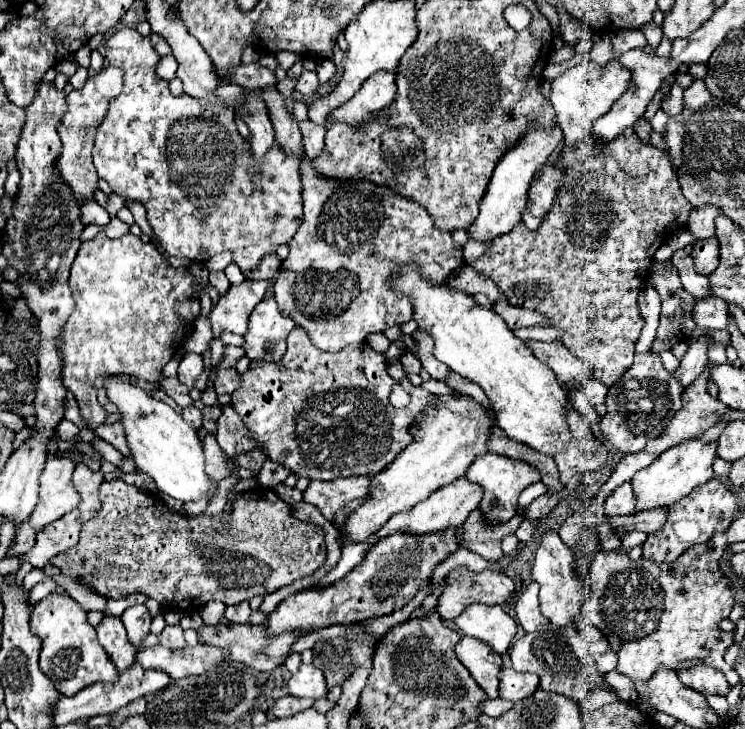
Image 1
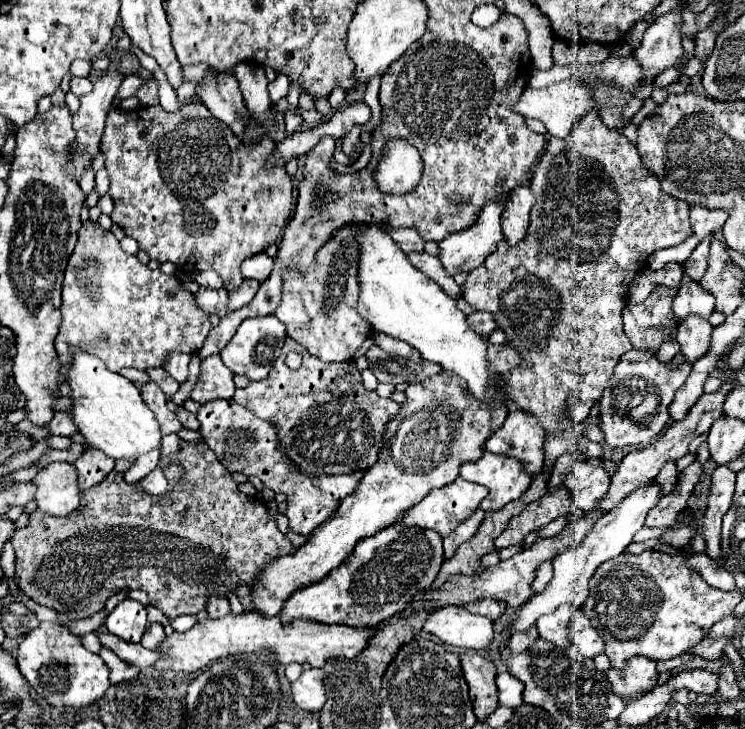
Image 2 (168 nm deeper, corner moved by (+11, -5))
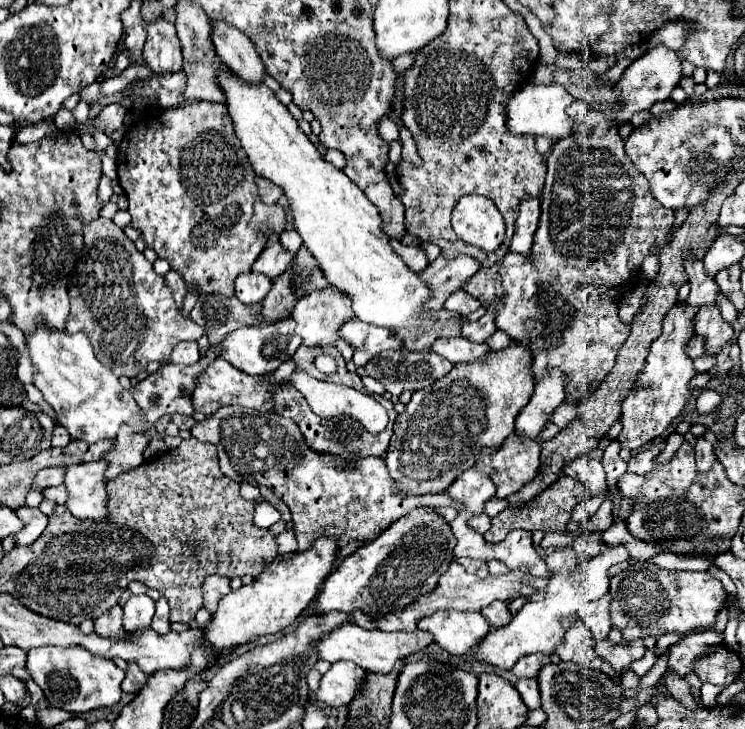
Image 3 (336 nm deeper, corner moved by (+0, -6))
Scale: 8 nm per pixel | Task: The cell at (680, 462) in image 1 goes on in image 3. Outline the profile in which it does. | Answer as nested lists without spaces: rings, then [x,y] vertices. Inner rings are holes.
[[[605,544],[603,554],[597,554],[595,558],[591,558],[589,562],[583,564],[585,566],[583,582],[573,584],[573,578],[571,578],[573,570],[565,570],[565,572],[555,574],[547,584],[545,598],[527,602],[507,626],[493,628],[485,636],[485,640],[479,644],[479,648],[475,652],[475,660],[489,662],[489,664],[495,664],[499,668],[511,670],[513,664],[525,654],[531,654],[531,652],[553,654],[555,646],[559,644],[559,638],[563,638],[563,634],[565,634],[561,620],[567,616],[573,616],[577,612],[575,608],[603,598],[609,592],[609,568],[615,564],[627,562],[627,560],[629,560],[629,554],[627,554],[625,544]]]

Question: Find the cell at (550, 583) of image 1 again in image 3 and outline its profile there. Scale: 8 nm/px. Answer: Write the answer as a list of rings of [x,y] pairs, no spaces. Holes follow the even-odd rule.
[[[577,620],[577,622],[571,624],[571,628],[565,632],[563,640],[555,648],[555,654],[559,654],[561,660],[573,660],[573,662],[577,662],[581,666],[597,668],[597,670],[609,674],[611,678],[615,678],[615,672],[611,670],[611,666],[607,666],[607,662],[603,662],[595,654],[593,636],[587,630],[587,626],[583,626],[581,620]]]

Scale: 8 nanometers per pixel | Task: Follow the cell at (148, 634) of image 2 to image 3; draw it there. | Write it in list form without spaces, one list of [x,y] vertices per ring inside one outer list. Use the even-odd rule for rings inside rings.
[[[159,598],[159,600],[157,600],[157,612],[155,612],[155,616],[153,616],[151,628],[153,628],[155,632],[159,632],[159,634],[171,632],[171,628],[169,628],[169,606],[167,606],[167,600],[165,600],[165,598]]]

